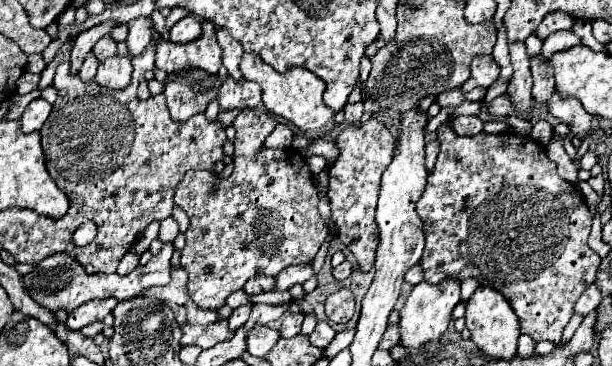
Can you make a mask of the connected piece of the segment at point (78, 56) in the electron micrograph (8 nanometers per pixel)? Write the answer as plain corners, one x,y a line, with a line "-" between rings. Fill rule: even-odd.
107,22
107,24
99,24
99,26
93,26
85,32
81,32
77,38
75,38
75,46
71,50
71,74
77,74
77,70
81,68
85,56
91,52
93,44
103,38
105,34
109,34
109,30
113,28
115,24
113,22

